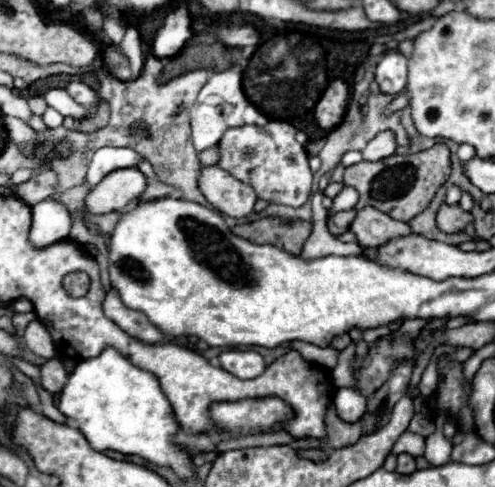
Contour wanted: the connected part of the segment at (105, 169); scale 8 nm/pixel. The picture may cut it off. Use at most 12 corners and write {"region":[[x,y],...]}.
{"region":[[102,147],[94,153],[88,183],[136,167],[144,157],[134,149]]}

